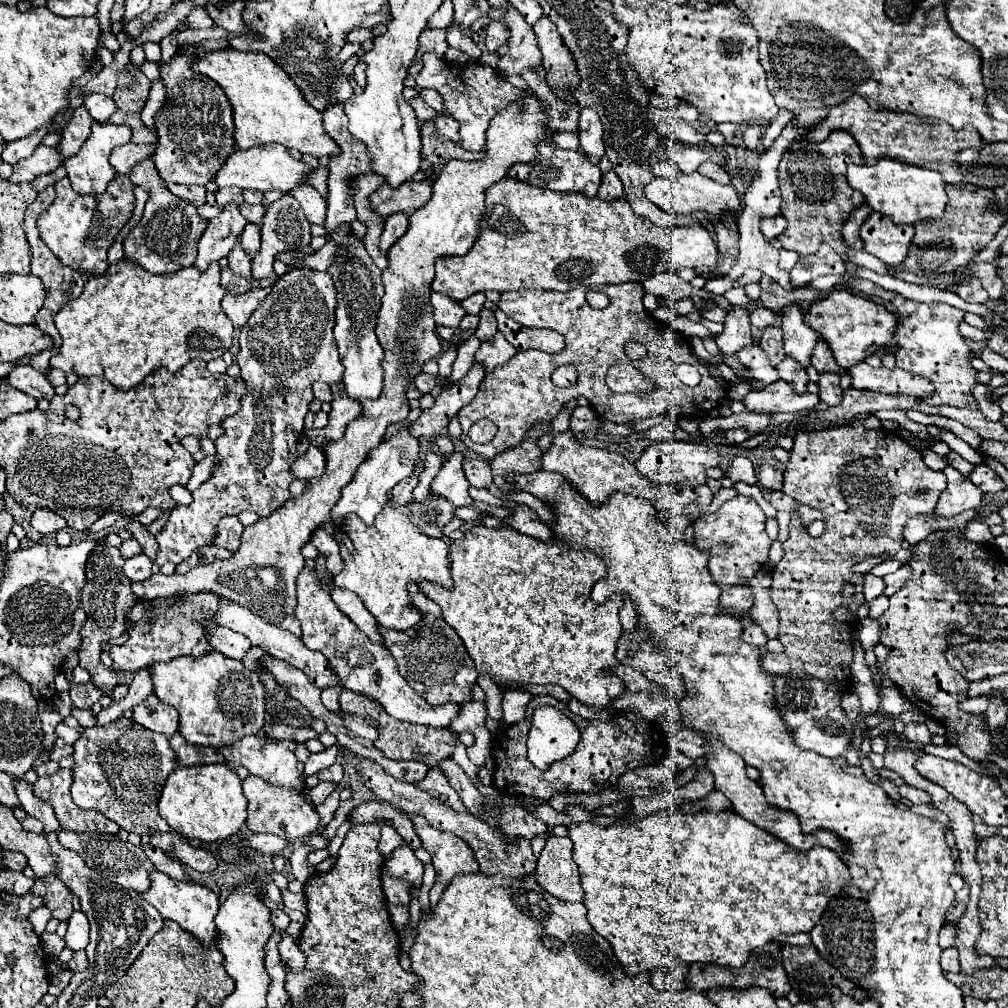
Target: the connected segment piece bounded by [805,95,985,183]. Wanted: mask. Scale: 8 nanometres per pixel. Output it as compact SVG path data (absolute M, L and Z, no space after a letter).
M853 95L845 103L831 107L827 121L823 121L823 125L819 125L819 129L811 129L811 133L805 139L811 143L819 143L833 129L845 129L857 139L867 165L875 165L875 161L879 161L879 157L883 153L887 153L889 157L905 161L909 165L937 169L943 175L945 183L959 183L961 181L957 153L967 149L967 147L981 149L985 143L983 137L971 125L955 131L951 125L945 125L945 123L939 125L939 121L935 121L935 119L919 119L919 117L911 117L911 113L873 109L859 95Z

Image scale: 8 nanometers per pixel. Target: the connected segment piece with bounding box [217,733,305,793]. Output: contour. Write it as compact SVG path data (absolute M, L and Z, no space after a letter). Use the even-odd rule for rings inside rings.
M249 735L249 737L243 737L241 741L237 741L235 745L227 745L227 747L219 747L217 751L225 757L225 761L231 765L231 767L247 767L251 775L259 775L263 777L265 781L271 781L273 785L287 785L287 789L295 789L297 793L303 793L303 779L301 779L301 769L303 769L303 763L297 761L295 757L295 745L293 741L277 741L277 743L271 743L267 739L263 739L263 735Z

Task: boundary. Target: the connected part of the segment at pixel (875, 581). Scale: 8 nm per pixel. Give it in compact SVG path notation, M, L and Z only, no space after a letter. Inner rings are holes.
M867 573L865 583L863 583L863 595L865 595L865 601L871 601L871 599L883 595L883 591L885 591L883 579L881 579L881 577L875 577L875 575L871 575L871 573Z

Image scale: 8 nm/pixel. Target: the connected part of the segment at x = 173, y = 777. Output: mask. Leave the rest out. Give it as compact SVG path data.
M201 765L201 767L177 767L167 777L161 799L159 813L169 823L169 827L187 837L199 841L223 841L237 835L247 819L247 799L241 791L241 779L237 773L225 765Z

